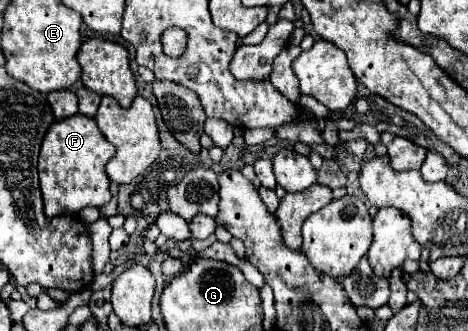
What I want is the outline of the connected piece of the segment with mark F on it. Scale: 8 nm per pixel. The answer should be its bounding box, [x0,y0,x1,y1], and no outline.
[39,113,115,217]

